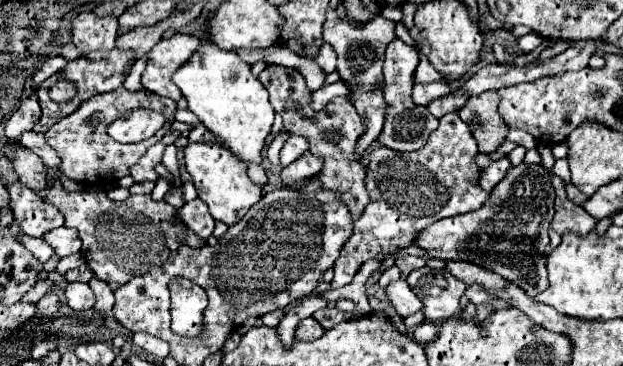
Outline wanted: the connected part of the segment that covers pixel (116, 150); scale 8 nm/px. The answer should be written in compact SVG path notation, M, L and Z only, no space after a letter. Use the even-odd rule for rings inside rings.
M121 86L119 90L107 92L107 94L99 94L95 98L89 98L87 102L83 102L73 114L61 118L57 124L53 124L47 132L47 144L57 152L57 156L61 158L61 172L85 186L105 186L105 184L113 184L117 180L121 180L123 176L129 176L129 170L133 164L139 162L139 158L145 154L145 150L149 146L153 146L155 142L159 142L163 138L163 134L171 128L173 120L175 120L175 110L177 110L177 102L171 98L163 98L157 96L149 90L139 90L139 92L129 92L125 86ZM137 108L149 108L149 110L157 110L165 116L165 126L151 136L149 140L143 140L139 148L127 148L127 144L115 142L109 134L107 128L111 126L111 122L115 122L119 116L137 110Z

